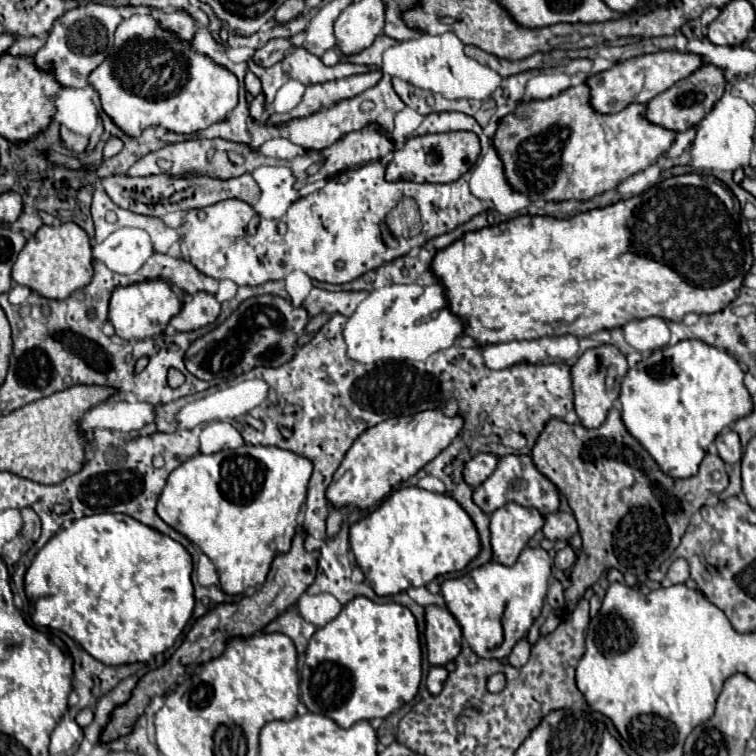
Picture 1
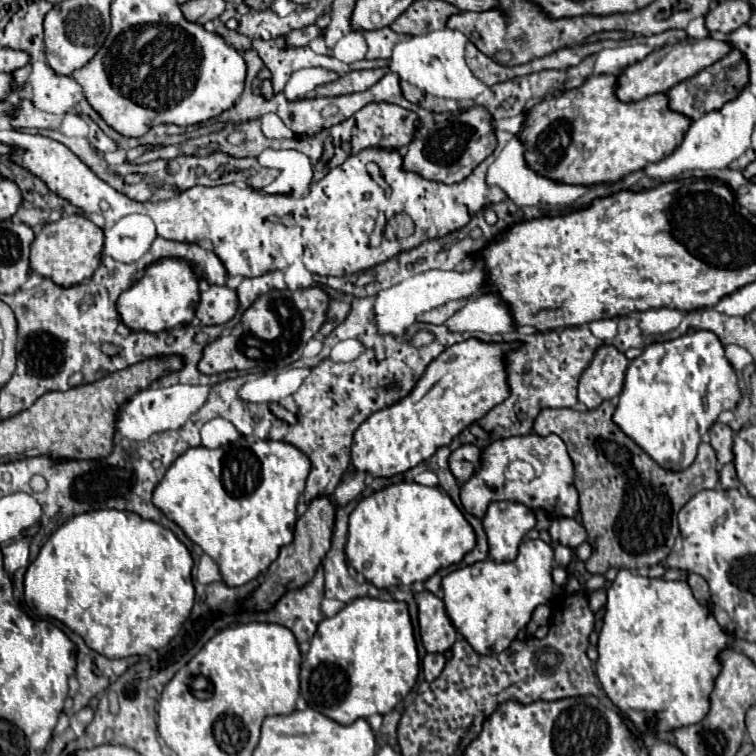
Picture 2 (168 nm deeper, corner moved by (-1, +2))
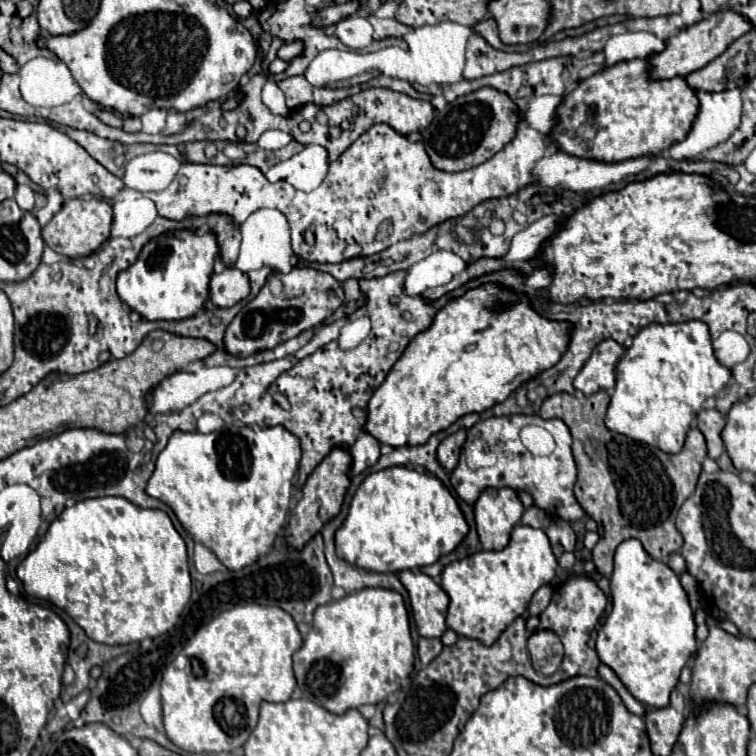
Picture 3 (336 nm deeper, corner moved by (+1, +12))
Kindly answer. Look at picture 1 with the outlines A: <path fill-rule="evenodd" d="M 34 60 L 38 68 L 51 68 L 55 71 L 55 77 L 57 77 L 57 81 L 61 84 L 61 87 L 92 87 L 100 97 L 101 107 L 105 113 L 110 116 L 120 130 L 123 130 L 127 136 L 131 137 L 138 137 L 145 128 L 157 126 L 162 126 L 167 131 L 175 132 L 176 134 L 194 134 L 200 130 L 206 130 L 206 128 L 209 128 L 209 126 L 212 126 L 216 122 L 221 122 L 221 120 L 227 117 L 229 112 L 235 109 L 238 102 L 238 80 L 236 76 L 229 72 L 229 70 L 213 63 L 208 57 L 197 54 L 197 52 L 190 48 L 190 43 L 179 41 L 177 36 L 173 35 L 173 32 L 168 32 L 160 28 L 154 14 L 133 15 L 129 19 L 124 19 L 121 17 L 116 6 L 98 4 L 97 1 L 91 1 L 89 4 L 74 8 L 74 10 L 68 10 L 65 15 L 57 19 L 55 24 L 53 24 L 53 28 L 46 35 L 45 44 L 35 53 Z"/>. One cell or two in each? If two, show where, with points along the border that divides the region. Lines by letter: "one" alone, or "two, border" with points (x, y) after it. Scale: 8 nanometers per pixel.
A: two, border (124, 19), (114, 32), (108, 54), (88, 76), (87, 80), (90, 86)

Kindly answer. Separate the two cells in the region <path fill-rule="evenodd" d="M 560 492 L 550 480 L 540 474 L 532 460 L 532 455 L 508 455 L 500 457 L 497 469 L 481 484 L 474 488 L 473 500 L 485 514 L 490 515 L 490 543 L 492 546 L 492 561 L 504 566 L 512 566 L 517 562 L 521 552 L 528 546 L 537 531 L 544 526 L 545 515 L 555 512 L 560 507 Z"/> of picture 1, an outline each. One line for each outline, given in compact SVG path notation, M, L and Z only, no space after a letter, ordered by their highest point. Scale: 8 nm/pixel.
M508 455L500 457L497 469L493 471L493 474L481 486L474 488L473 500L487 515L493 514L497 508L501 508L509 502L515 502L520 506L533 507L545 517L560 507L559 495L560 492L557 491L556 486L537 470L532 455Z
M509 502L490 514L492 561L504 566L517 562L537 531L544 526L544 516L533 507Z

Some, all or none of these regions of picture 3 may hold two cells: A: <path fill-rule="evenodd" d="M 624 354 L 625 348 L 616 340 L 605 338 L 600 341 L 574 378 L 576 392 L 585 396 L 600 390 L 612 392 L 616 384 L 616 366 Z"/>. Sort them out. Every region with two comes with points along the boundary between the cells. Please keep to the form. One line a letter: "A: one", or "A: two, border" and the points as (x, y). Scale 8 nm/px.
A: one

